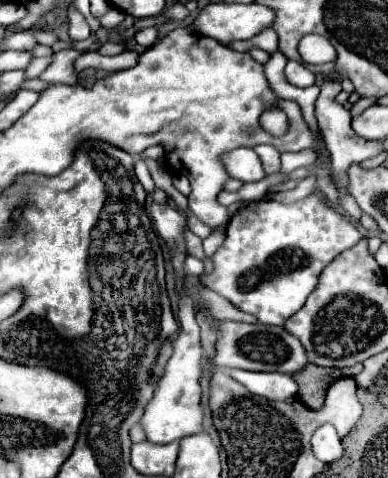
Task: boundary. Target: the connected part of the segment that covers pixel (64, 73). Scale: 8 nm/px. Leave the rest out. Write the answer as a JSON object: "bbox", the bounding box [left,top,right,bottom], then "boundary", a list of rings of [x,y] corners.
{"bbox":[38,48,80,84],"boundary":[[[68,48],[55,53],[50,66],[38,78],[52,83],[76,84],[78,78],[73,71],[73,61],[79,55],[80,52],[75,48]]]}

